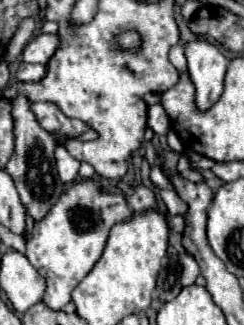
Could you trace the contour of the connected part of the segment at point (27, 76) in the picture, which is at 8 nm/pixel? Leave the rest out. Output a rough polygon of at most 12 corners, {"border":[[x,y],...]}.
{"border":[[18,64],[20,82],[38,82],[46,74],[42,64]]}

